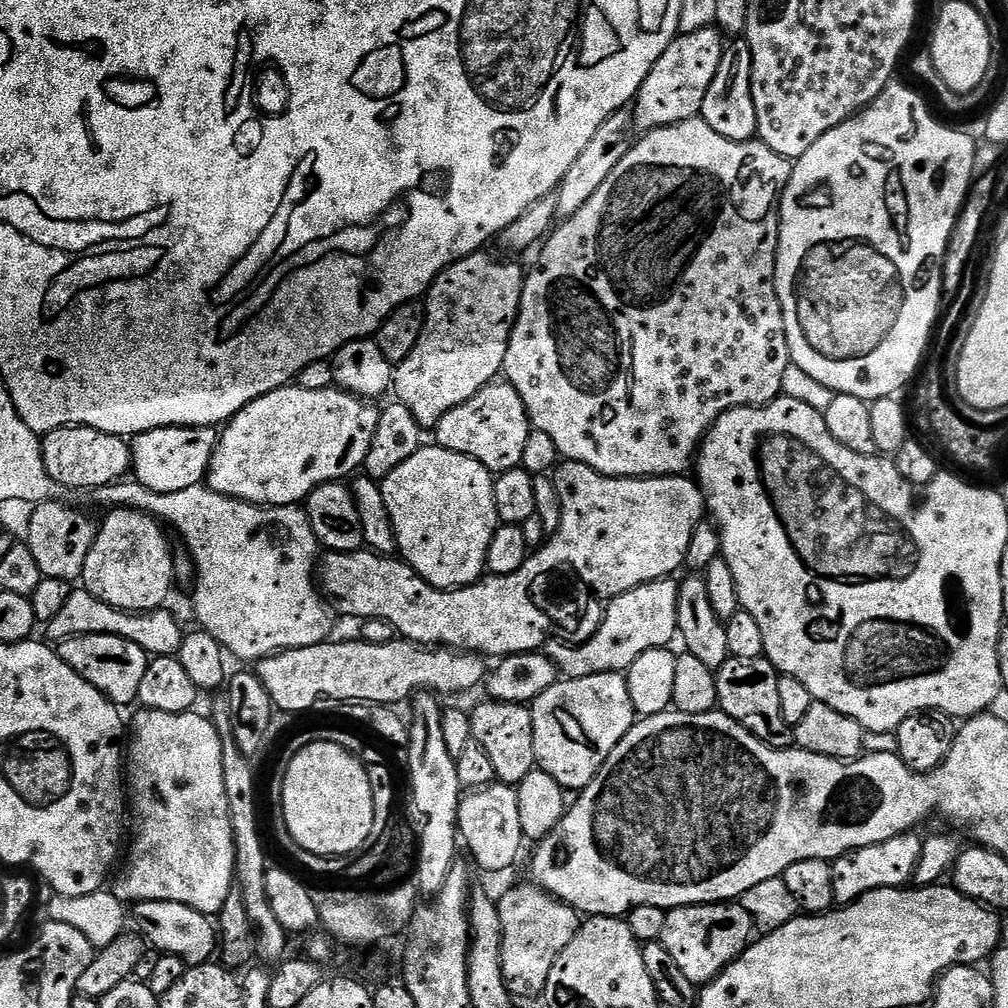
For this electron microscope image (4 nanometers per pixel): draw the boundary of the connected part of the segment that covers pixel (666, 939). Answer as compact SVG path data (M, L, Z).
M736 902L699 904L674 908L664 913L664 925L658 943L674 958L678 970L690 978L690 982L703 986L716 979L724 967L732 964L744 953L750 943L750 921L746 910Z

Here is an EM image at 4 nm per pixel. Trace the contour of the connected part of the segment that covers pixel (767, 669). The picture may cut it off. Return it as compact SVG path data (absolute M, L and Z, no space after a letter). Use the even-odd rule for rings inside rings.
M764 656L758 658L729 658L724 665L715 669L716 698L719 711L724 712L734 722L738 722L747 732L754 734L771 748L791 748L794 744L794 728L782 718L782 706L778 702L778 682L781 673Z

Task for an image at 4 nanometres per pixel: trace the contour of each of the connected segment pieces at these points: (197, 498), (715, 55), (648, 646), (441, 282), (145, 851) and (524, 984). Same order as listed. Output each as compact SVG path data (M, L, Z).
M134 478L91 489L90 496L103 510L129 508L146 512L157 521L168 523L184 539L187 555L194 565L196 589L192 592L192 608L200 623L197 625L211 634L229 657L259 662L277 652L325 643L331 637L328 635L332 632L333 617L314 583L314 565L318 560L316 535L303 507L262 508L222 496L204 484L174 494L158 494L158 490L146 490Z
M715 27L694 30L694 34L677 35L670 46L666 46L662 58L654 62L646 82L642 82L631 109L635 131L643 134L662 126L697 119L702 102L706 102L706 90L710 90L710 82L714 82L714 74L718 74L725 47L725 37Z
M672 578L640 584L608 603L600 629L586 643L573 646L552 642L547 645L546 655L569 680L603 672L623 673L634 662L634 658L646 654L646 650L667 648L673 643L672 639L677 639L676 607L679 593L677 581Z
M488 250L463 256L436 275L436 281L428 289L423 301L425 314L422 338L418 338L418 346L414 346L410 358L395 365L392 374L391 391L396 392L395 399L406 406L410 414L414 414L420 429L436 429L438 422L442 422L442 418L446 418L454 406L470 402L474 394L481 392L503 373L510 334L520 309L525 275L525 269L520 269L516 264L503 264L498 257L491 256Z
M137 711L136 721L131 721L130 736L132 732L132 745L126 748L126 784L130 789L130 812L136 815L136 841L132 844L132 857L128 860L128 880L124 880L114 888L121 900L125 902L139 902L142 900L165 900L178 902L182 906L190 906L198 910L203 916L212 918L226 906L226 898L234 891L234 877L236 874L236 847L232 837L232 823L230 810L226 802L226 786L222 782L222 742L220 732L215 723L204 716L199 716L199 711L179 712L166 714L165 712Z
M539 886L532 888L512 888L504 897L499 897L498 907L500 910L500 962L502 964L502 978L506 978L506 986L513 997L536 996L543 997L544 987L550 978L550 970L562 954L562 950L574 938L577 928L582 920L575 908L557 900L549 892Z

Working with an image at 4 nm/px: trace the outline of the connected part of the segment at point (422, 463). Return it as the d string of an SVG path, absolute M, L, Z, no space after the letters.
M422 446L394 474L379 481L382 498L386 498L386 510L390 514L392 529L396 535L396 547L404 563L435 588L467 588L485 575L490 550L490 538L494 538L500 524L498 510L494 506L494 476L482 462L454 454L439 446Z

